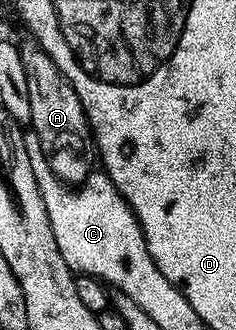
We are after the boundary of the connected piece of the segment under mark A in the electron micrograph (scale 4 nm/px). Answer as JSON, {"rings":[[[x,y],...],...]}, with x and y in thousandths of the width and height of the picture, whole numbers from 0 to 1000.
{"rings":[[[106,115],[106,124],[85,124],[81,142],[114,233],[114,297],[131,309],[123,376],[165,418],[165,442],[182,442],[199,503],[216,503],[225,524],[271,558],[347,558],[403,509],[403,427],[377,388],[377,361],[352,333],[352,309],[335,309],[335,285],[318,285],[267,212],[216,188],[199,152],[182,152],[161,121]]]}

